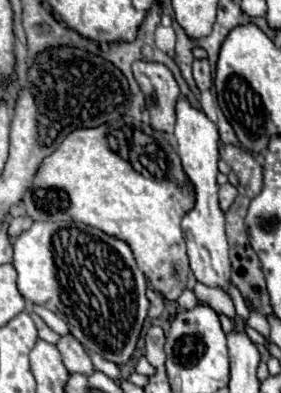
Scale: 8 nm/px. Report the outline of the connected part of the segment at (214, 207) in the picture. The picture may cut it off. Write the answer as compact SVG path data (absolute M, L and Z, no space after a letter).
M180 99L176 105L176 143L178 155L182 159L182 167L190 181L196 187L196 207L188 211L182 219L182 233L188 245L190 269L198 283L206 287L220 287L228 293L230 287L230 257L228 257L228 241L224 231L224 213L218 205L218 129L216 125L198 109L190 107L186 99Z

